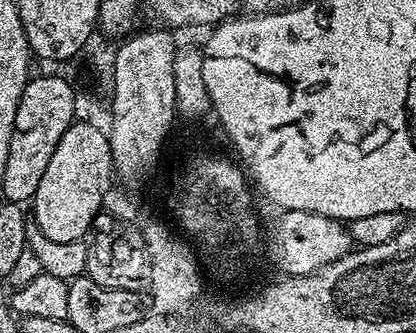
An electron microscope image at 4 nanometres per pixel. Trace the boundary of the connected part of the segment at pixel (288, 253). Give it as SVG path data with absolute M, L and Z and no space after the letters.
M287 209L287 216L275 219L266 229L266 257L276 264L277 274L285 277L310 275L322 267L342 259L353 248L351 232L333 217L318 215L310 211Z

